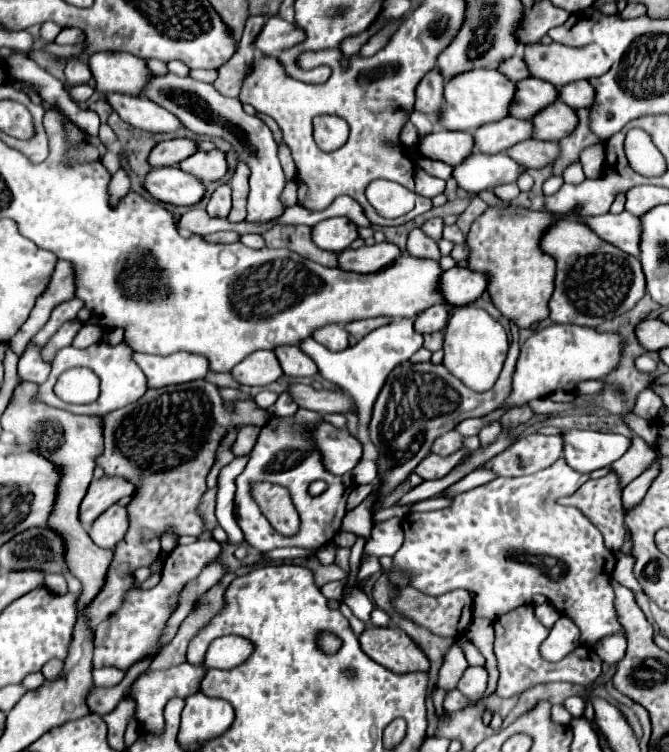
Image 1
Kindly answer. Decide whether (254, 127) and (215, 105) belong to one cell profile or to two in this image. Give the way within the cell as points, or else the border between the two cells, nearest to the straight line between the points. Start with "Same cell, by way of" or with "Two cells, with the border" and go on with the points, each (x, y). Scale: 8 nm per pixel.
Same cell, by way of (235, 116)

